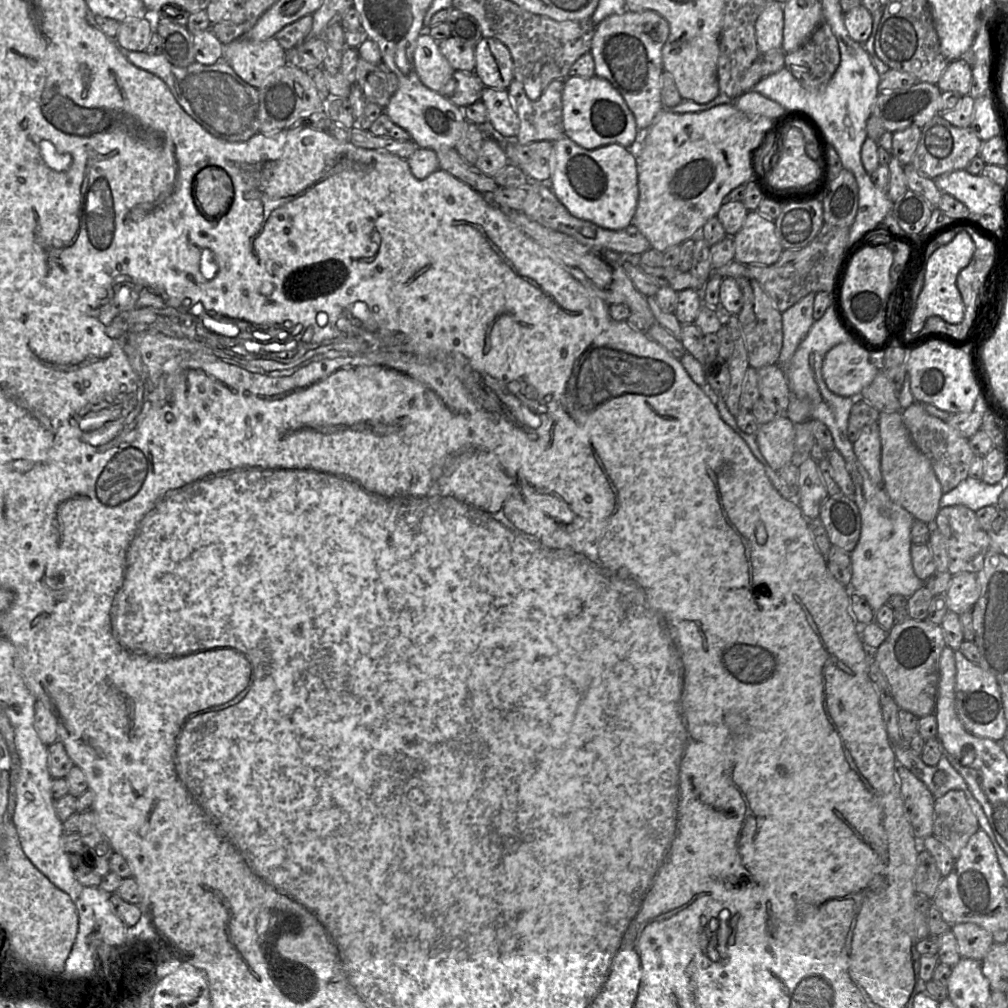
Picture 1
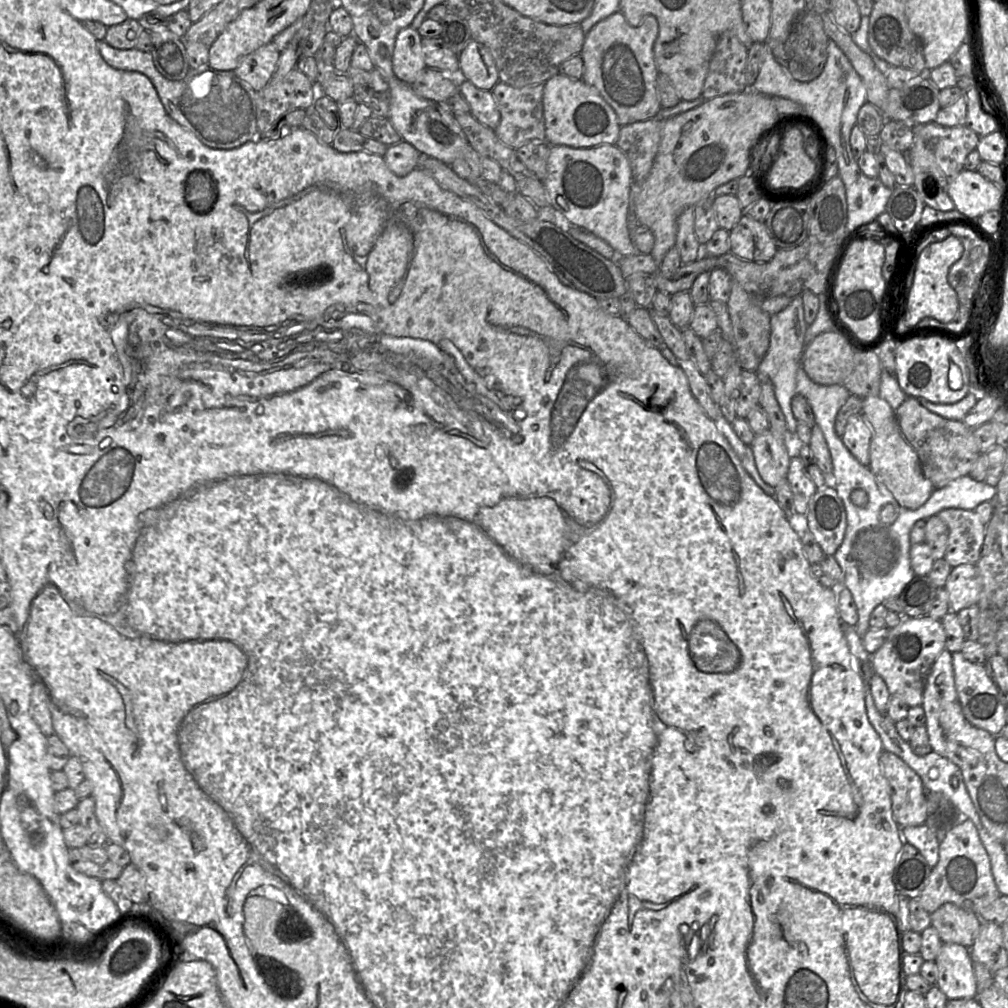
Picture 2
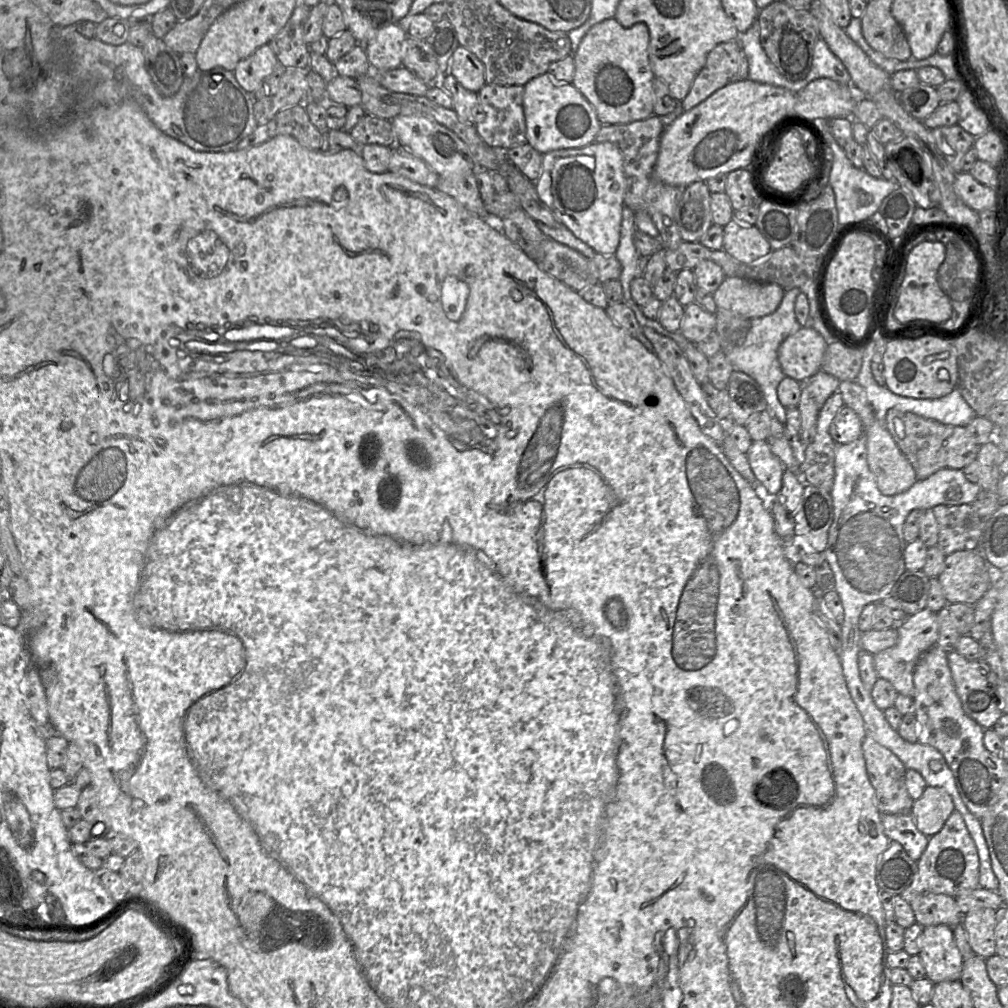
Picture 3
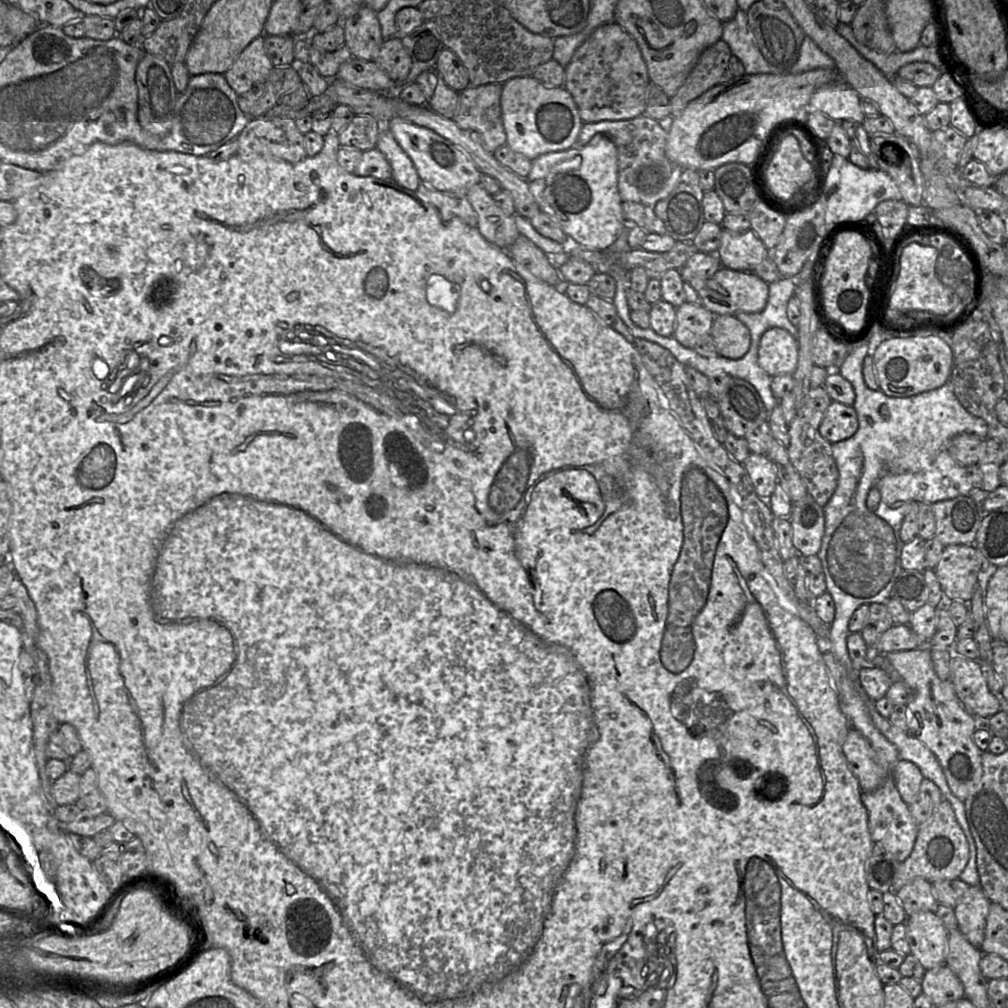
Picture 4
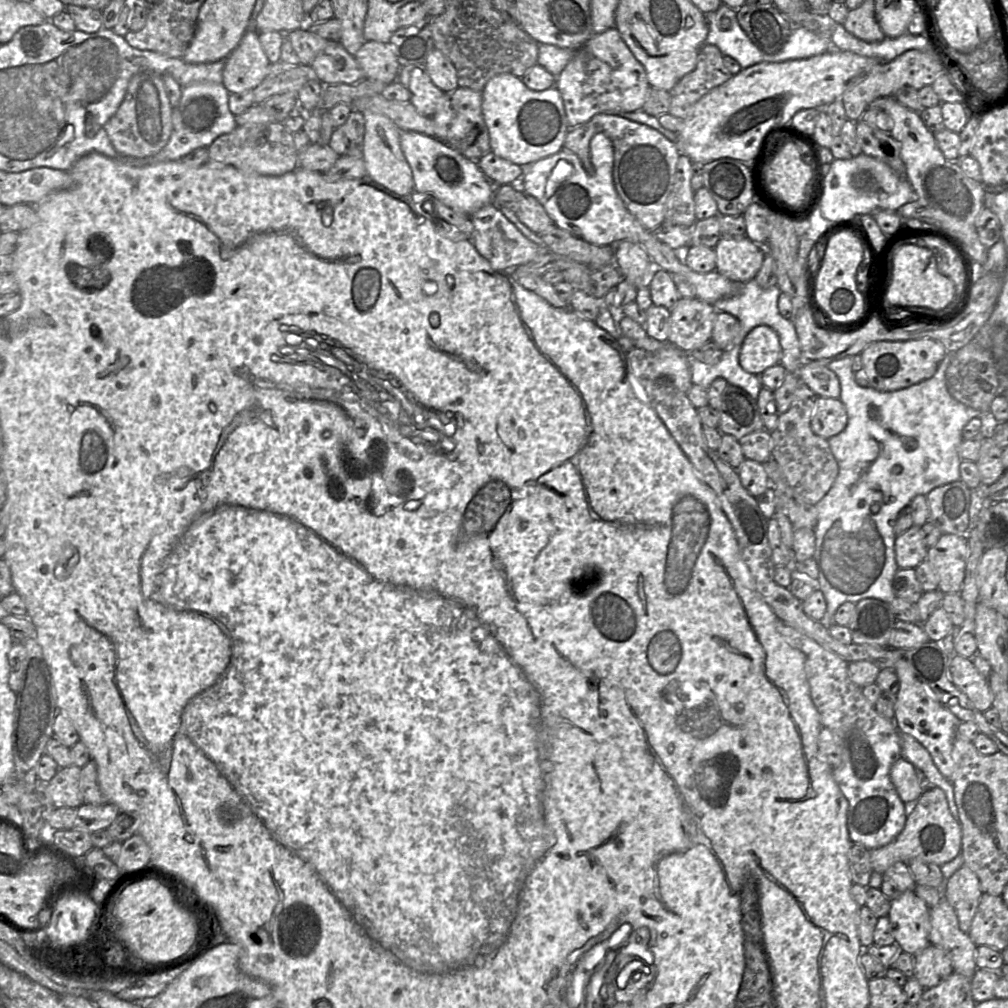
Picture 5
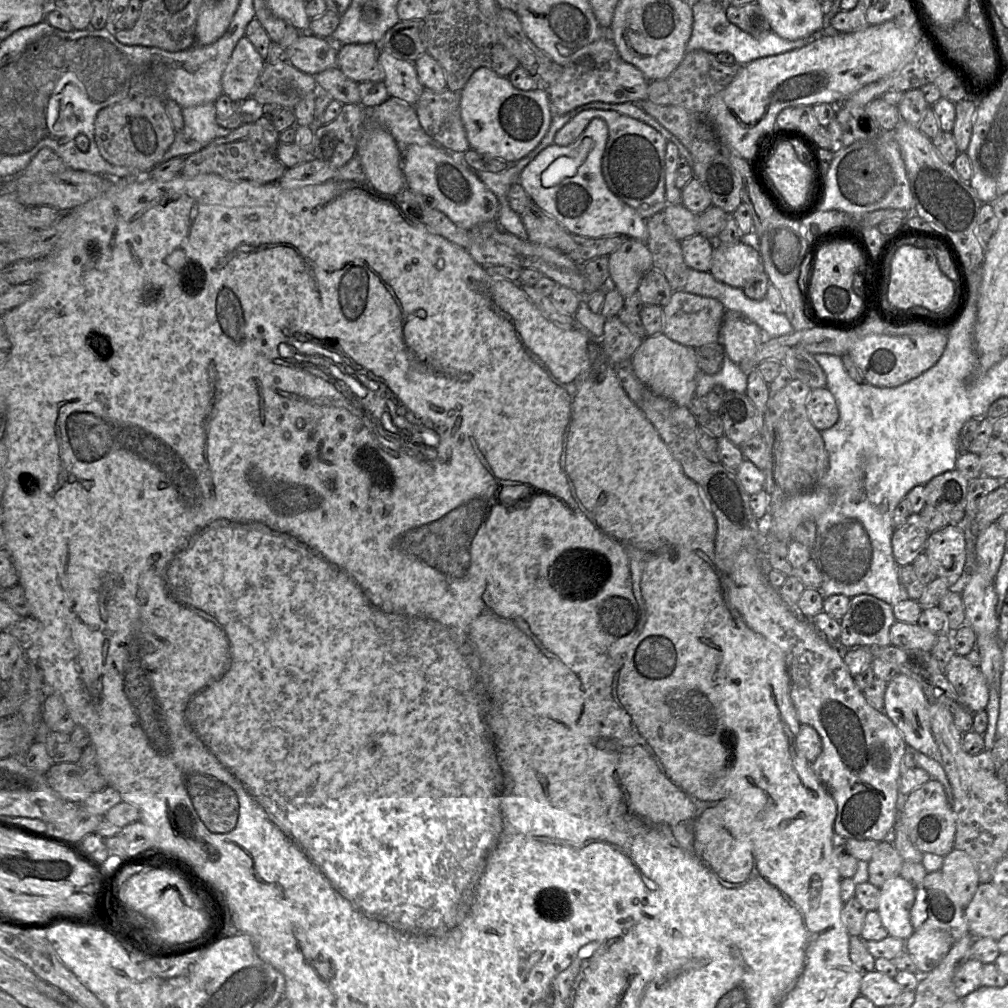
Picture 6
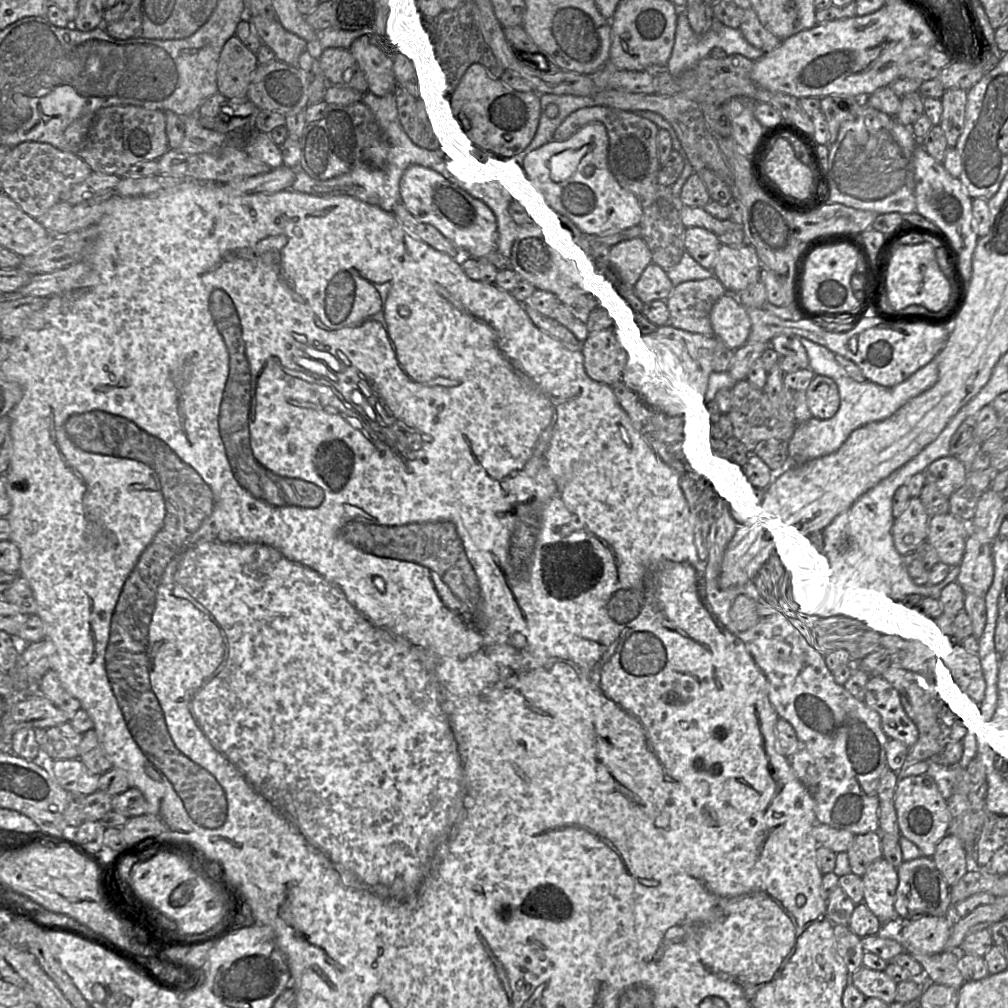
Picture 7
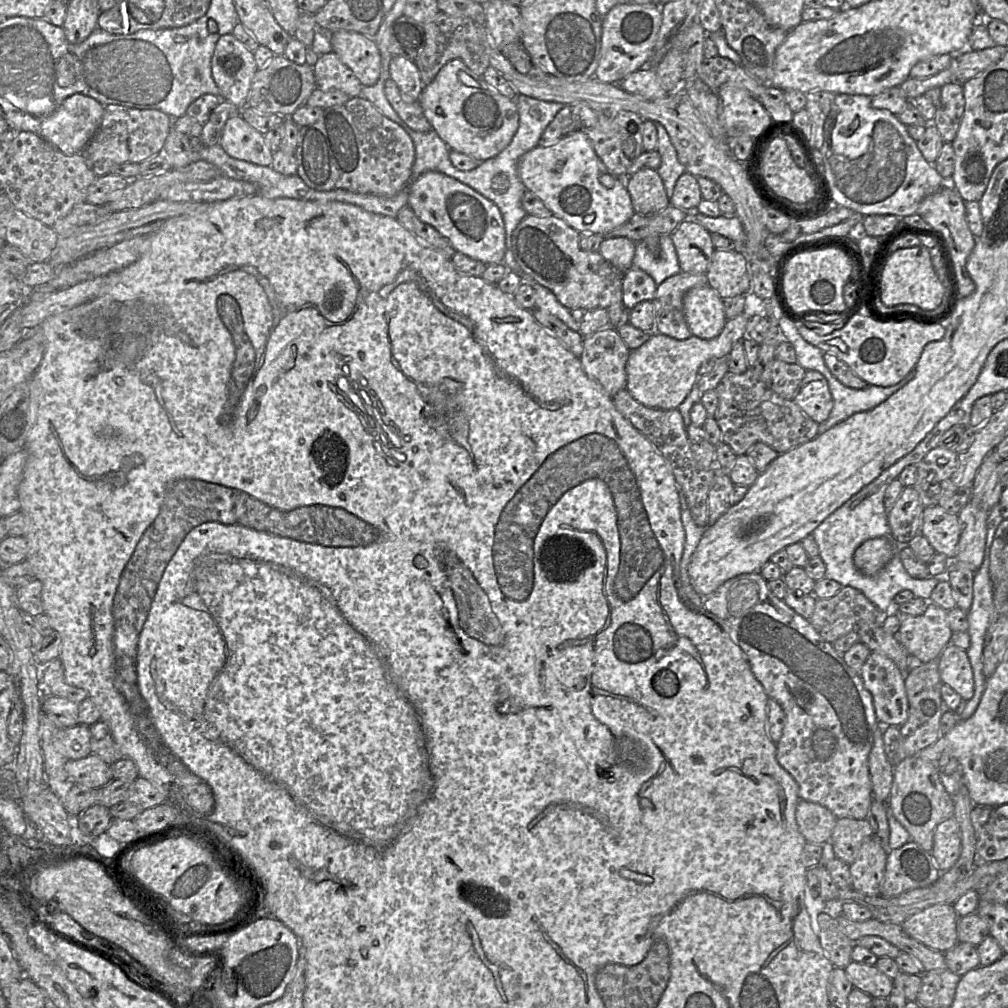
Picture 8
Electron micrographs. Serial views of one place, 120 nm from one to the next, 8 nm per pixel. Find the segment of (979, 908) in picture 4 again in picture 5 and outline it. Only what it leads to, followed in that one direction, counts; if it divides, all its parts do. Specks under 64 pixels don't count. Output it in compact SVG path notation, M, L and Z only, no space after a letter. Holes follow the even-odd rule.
M967 865L945 880L944 896L954 908L964 933L970 931L982 894L978 877Z

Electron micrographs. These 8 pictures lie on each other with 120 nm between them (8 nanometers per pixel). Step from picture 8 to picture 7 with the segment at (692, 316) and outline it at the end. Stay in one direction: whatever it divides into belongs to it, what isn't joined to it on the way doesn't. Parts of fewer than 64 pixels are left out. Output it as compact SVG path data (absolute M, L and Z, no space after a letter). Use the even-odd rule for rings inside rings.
M730 293L720 297L710 310L714 337L733 351L744 345L750 334L747 310Z

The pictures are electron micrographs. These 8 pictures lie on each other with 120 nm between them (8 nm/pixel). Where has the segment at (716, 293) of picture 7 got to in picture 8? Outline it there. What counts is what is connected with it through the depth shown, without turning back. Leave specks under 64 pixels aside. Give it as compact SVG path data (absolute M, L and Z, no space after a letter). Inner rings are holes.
M679 272L657 286L652 300L656 312L655 331L677 340L692 336L683 311L683 297L691 288L708 285L706 274Z

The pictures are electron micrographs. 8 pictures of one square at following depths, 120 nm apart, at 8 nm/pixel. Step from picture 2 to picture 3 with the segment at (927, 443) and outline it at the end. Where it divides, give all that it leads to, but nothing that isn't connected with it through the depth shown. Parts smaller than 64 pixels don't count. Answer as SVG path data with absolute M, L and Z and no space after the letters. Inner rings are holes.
M890 409L885 418L885 426L902 453L912 464L918 480L926 479L942 468L963 470L977 460L981 447L970 436L966 426L943 424L912 412Z

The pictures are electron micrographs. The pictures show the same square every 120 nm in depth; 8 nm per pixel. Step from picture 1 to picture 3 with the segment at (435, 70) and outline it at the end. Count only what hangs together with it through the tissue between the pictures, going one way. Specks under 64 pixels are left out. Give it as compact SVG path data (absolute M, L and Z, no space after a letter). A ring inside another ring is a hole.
M397 23L381 28L375 38L364 45L369 63L378 70L402 66L401 45L407 36Z

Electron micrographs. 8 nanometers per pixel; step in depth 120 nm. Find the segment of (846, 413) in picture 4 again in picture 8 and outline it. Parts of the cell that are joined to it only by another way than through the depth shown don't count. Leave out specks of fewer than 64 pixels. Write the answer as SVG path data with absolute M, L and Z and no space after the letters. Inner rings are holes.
M806 370L793 401L818 424L827 420L833 408L827 379L815 370Z

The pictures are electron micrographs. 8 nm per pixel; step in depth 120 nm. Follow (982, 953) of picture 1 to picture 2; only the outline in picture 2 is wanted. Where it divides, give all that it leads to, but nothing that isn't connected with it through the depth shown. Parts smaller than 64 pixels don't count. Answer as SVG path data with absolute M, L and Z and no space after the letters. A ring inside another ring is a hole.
M945 903L930 914L934 927L943 943L956 943L971 948L982 924L976 914L953 903Z

